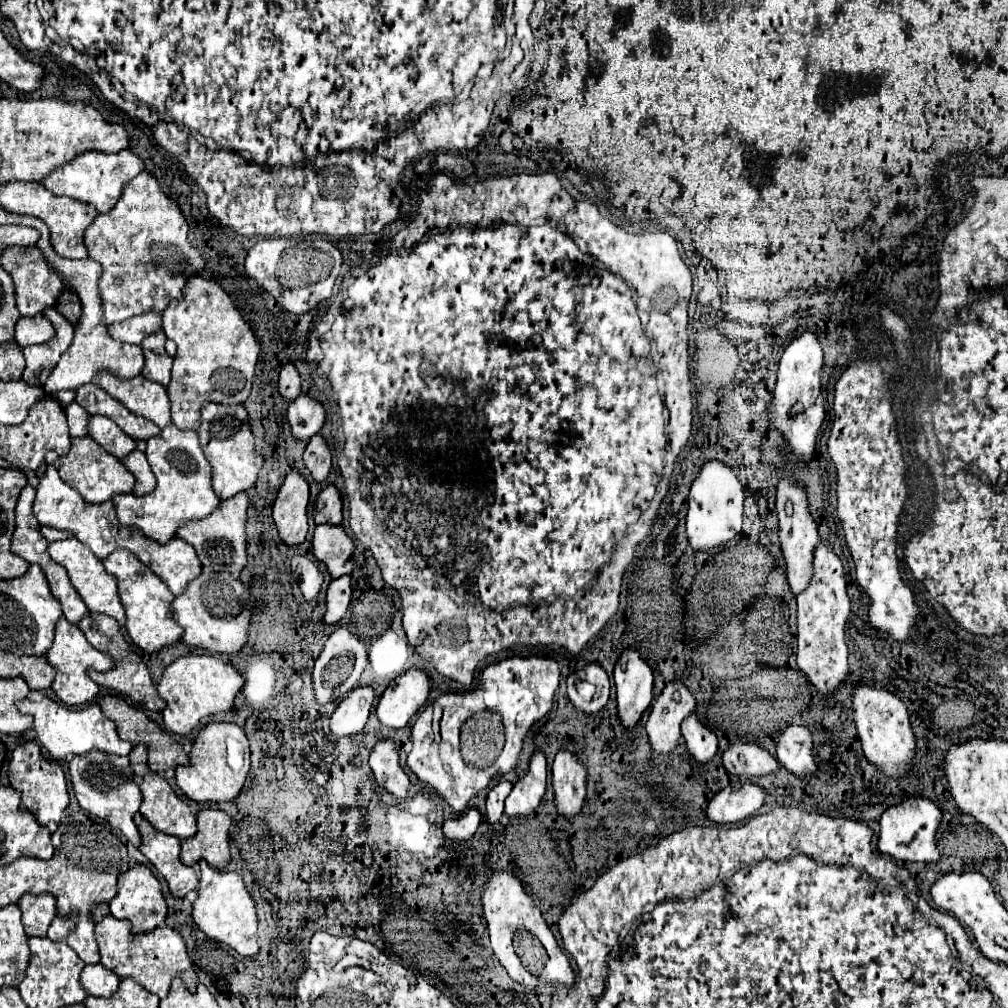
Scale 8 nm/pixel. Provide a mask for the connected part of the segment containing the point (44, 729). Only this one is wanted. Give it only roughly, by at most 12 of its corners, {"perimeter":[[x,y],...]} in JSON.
{"perimeter":[[23,698],[33,730],[55,760],[133,748],[97,704],[69,708]]}

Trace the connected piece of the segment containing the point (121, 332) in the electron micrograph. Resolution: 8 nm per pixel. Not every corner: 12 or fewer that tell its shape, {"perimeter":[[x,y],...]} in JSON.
{"perimeter":[[147,312],[109,326],[119,342],[139,344],[161,328],[161,316]]}

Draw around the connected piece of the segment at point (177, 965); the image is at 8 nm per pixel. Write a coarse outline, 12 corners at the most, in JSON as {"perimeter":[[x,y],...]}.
{"perimeter":[[107,914],[95,924],[101,964],[167,996],[173,978],[193,992],[183,938],[157,926],[133,934]]}

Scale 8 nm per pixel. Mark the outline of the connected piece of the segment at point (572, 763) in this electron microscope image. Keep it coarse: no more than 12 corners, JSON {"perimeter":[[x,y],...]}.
{"perimeter":[[561,750],[553,762],[559,816],[585,802],[585,766]]}

